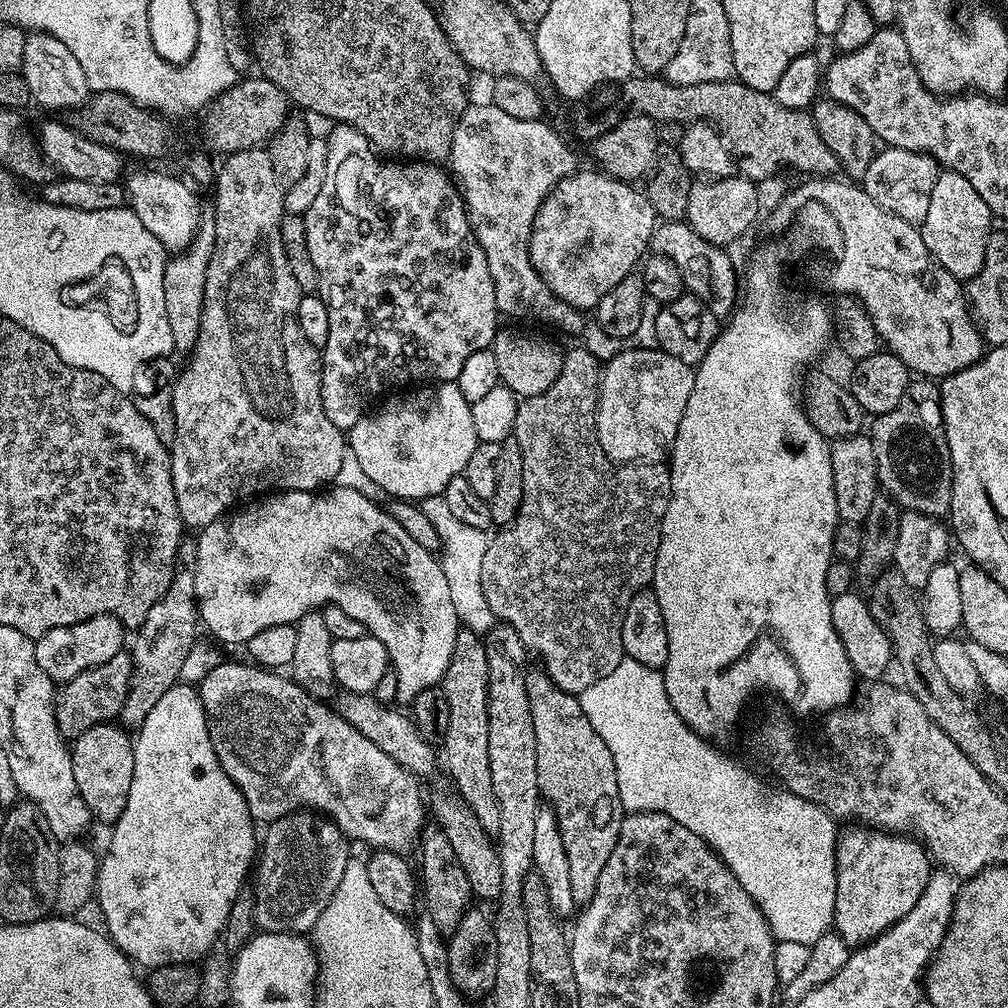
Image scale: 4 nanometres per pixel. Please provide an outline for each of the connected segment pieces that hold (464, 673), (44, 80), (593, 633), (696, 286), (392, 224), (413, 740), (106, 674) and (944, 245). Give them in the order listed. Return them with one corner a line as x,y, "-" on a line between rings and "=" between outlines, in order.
472,631
456,633
454,654
442,681
450,722
442,741
442,764
456,783
455,791
461,800
482,822
489,834
498,830
498,798
494,798
494,782
490,779
490,718
488,717
488,663
483,639
=
32,30
25,35
21,67
31,103
45,108
48,114
58,114
54,112
60,112
63,108
75,110
90,95
86,73
82,66
78,66
78,58
74,58
74,54
70,54
70,50
48,32
=
572,348
563,353
561,372
557,381
545,392
537,396
521,399
516,405
516,426
514,435
518,438
518,446
522,450
522,506
518,510
516,520
503,530
491,537
488,549
482,561
482,591
490,610
497,621
503,622
513,628
522,638
525,649
540,655
543,671
556,683
562,691
579,694
584,692
598,678
606,678
618,662
626,657
622,646
622,618
626,614
626,606
630,606
630,598
634,594
645,591
652,583
654,562
660,545
660,531
666,514
666,506
670,502
670,478
672,473
669,465
664,462
644,462
639,466
617,466
611,458
600,448
600,440
596,436
596,397
600,394
601,361
596,361
592,352
584,348
=
670,220
657,223
656,229
652,232
650,248
652,252
657,252
666,258
670,258
674,262
674,266
678,266
678,274
682,274
682,282
684,283
685,289
687,289
691,295
699,298
717,318
727,317
729,313
737,307
736,264
724,253
727,251
725,251
721,245
706,242
704,238
698,234
694,234
692,227
684,220
=
336,124
333,132
326,136
328,141
328,157
326,158
326,182
322,182
322,190
318,190
318,198
314,198
314,206
310,206
310,210
305,212
304,225
306,226
306,246
310,246
310,258
314,258
314,266
318,270
318,278
320,279
319,295
323,296
328,313
330,314
330,338
326,338
326,346
322,350
322,367
320,369
320,381
322,382
322,406
326,410
326,418
330,418
330,422
334,422
334,426
338,426
342,430
350,429
354,426
354,422
358,422
369,411
371,402
375,396
383,397
385,394
391,393
393,390
403,389
405,386
415,385
417,382
455,382
458,374
462,374
462,365
466,362
466,358
470,358
470,354
478,354
478,350
483,348
491,348
492,342
498,331
498,313
496,310
496,299
494,298
494,282
490,278
490,268
486,266
486,256
482,254
482,248
478,246
476,235
472,233
472,227
468,221
468,212
464,208
464,199
460,196
460,190
456,187
456,181
447,171
444,172
439,163
436,162
384,162
388,164
380,164
381,157
378,155
372,143
364,137
358,130
354,130
349,124
=
343,691
342,693
339,693
339,695
340,696
338,698
338,702
336,705
334,705
334,708
335,708
335,711
337,712
337,715
340,715
342,717
342,719
344,721
346,721
347,724
350,725
352,728
358,729
359,733
362,734
363,737
370,739
370,742
374,742
374,744
376,746
378,746
378,748
380,750
382,750
383,753
390,754
390,756
392,758
394,758
394,760
396,762
398,762
408,772
411,772
413,776
415,776
417,778
425,778
424,776
430,775
435,770
436,766
437,766
437,768
439,767
440,762
438,759
437,751
435,754
435,752
433,750
433,748
435,748
435,747
429,741
422,739
422,737
420,736
420,732
417,731
416,725
413,723
413,721
409,715
404,714
404,716
402,716
400,713
394,711
394,708
391,708
385,704
382,704
380,701
375,699
375,697
371,693
368,693
368,692
367,693
356,693
356,692
345,692
345,691
=
124,650
114,654
110,662
102,662
102,666
94,666
69,680
56,697
56,720
60,724
60,732
66,738
75,738
95,724
115,721
124,708
131,681
132,658
=
944,170
938,182
934,182
930,210
926,210
926,218
919,225
919,230
932,259
955,280
967,282
982,268
986,258
986,242
994,231
994,217
990,206
982,202
981,195
974,190
974,186
970,186
970,182
966,182
966,178
962,178
962,174

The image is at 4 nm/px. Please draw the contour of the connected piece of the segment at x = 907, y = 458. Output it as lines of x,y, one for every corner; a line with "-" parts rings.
928,378
913,379
906,394
902,394
902,402
898,402
894,410
875,417
871,424
870,435
878,466
876,477
883,495
891,498
905,512
933,518
947,517
952,511
952,459
944,433
939,387

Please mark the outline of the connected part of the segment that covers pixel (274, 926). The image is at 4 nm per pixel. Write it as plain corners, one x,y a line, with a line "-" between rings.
311,810
292,812
289,816
271,821
267,828
268,833
265,836
263,833
258,863
254,868
256,927
262,932
311,933
318,918
322,918
322,910
326,910
330,898
334,898
334,890
338,890
338,882
342,882
342,873
346,871
350,859
348,853
350,841
342,829
333,824
327,816

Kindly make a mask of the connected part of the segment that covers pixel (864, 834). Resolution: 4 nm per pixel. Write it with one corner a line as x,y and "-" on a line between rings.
867,826
845,828
848,829
845,832
843,829
836,841
836,897
832,923
850,946
863,946
914,910
914,902
922,898
922,890
926,890
934,864
927,848
911,835
889,834

